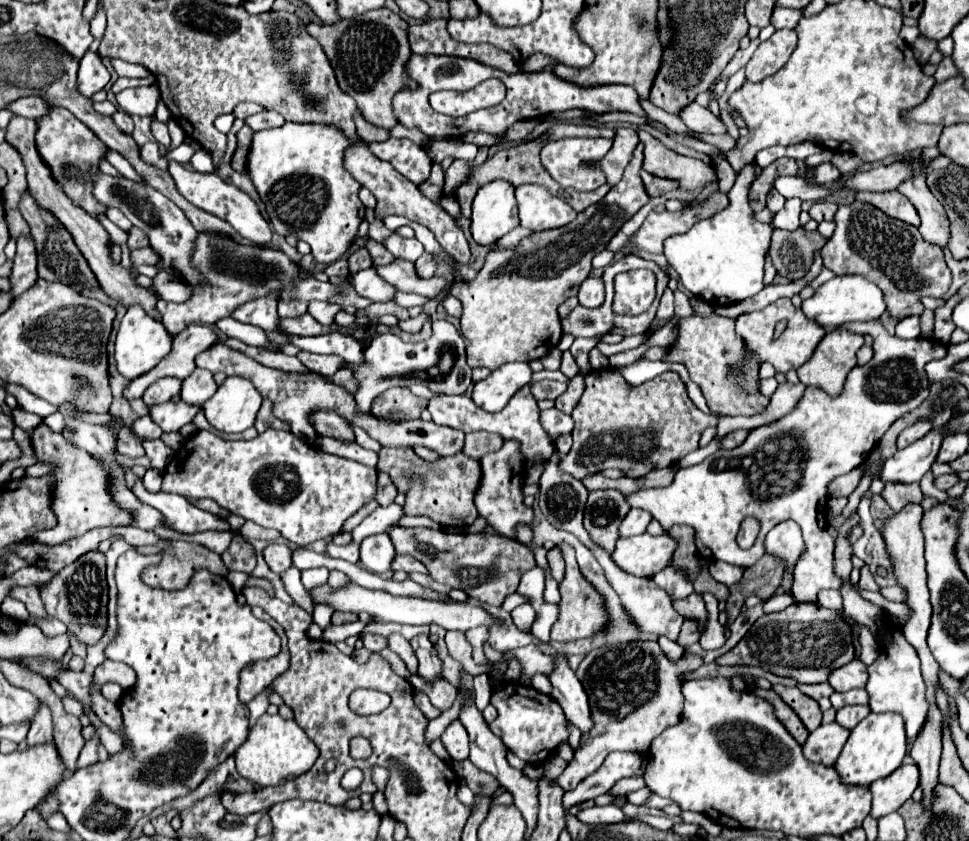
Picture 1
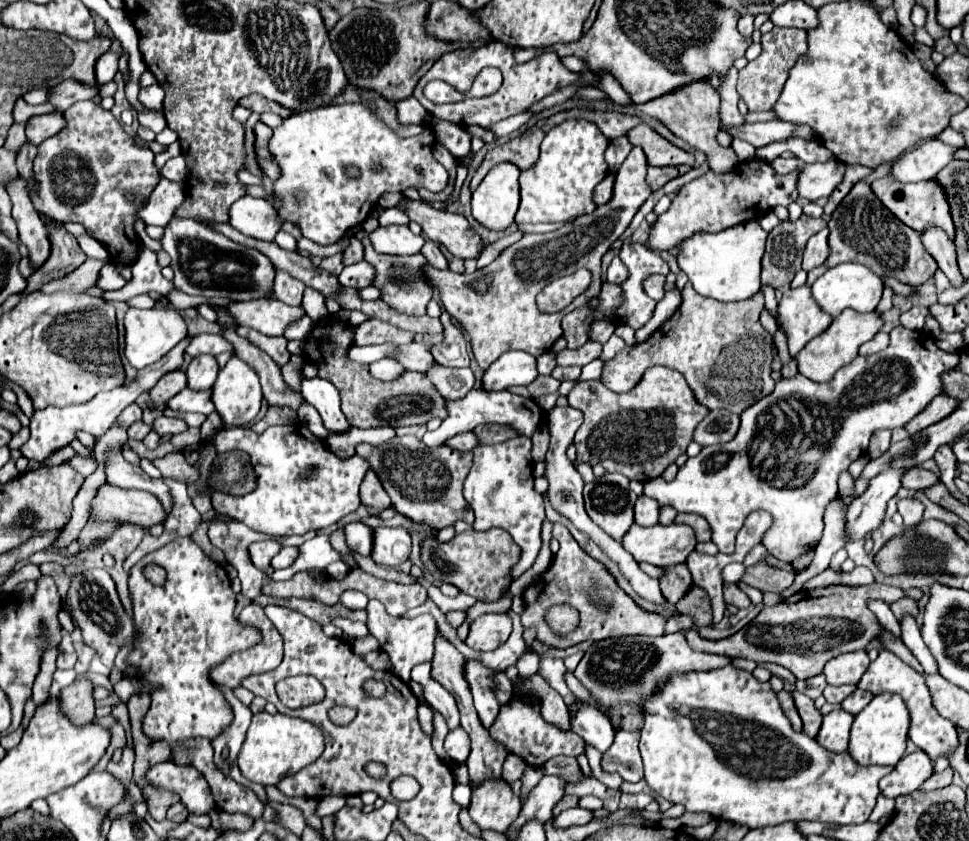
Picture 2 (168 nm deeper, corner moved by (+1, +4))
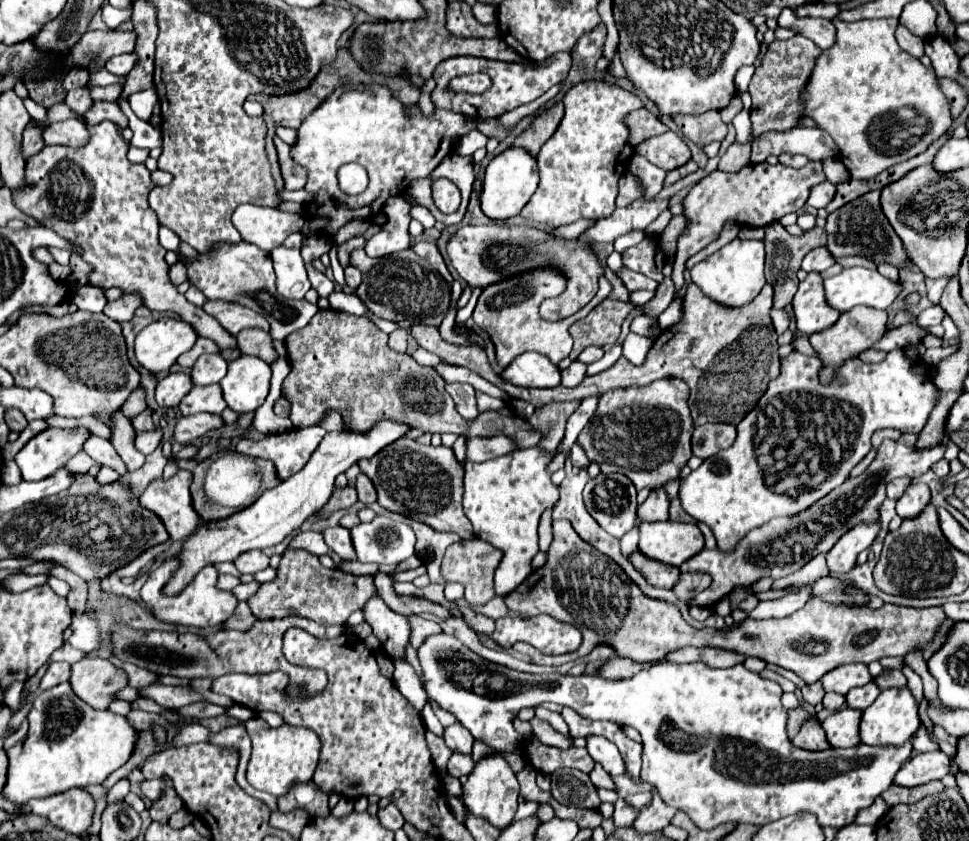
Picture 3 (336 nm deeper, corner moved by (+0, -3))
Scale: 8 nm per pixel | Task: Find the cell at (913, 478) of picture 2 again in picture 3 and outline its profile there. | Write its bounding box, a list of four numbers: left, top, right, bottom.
[886,479,910,499]

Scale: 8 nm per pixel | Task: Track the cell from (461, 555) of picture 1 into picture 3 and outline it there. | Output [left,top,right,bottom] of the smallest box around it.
[442,539,502,605]

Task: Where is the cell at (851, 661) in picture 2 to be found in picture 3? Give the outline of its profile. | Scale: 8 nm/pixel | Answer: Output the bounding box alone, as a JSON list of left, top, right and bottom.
[820,663,872,695]

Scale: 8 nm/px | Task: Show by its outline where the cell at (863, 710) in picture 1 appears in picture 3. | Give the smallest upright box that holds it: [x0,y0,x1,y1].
[846,681,880,711]

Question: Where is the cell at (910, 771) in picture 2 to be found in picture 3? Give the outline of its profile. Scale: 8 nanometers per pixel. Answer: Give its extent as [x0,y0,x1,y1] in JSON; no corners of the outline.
[894,751,950,787]

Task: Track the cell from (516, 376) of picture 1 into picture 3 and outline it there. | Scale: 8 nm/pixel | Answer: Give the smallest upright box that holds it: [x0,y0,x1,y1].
[502,351,560,387]

